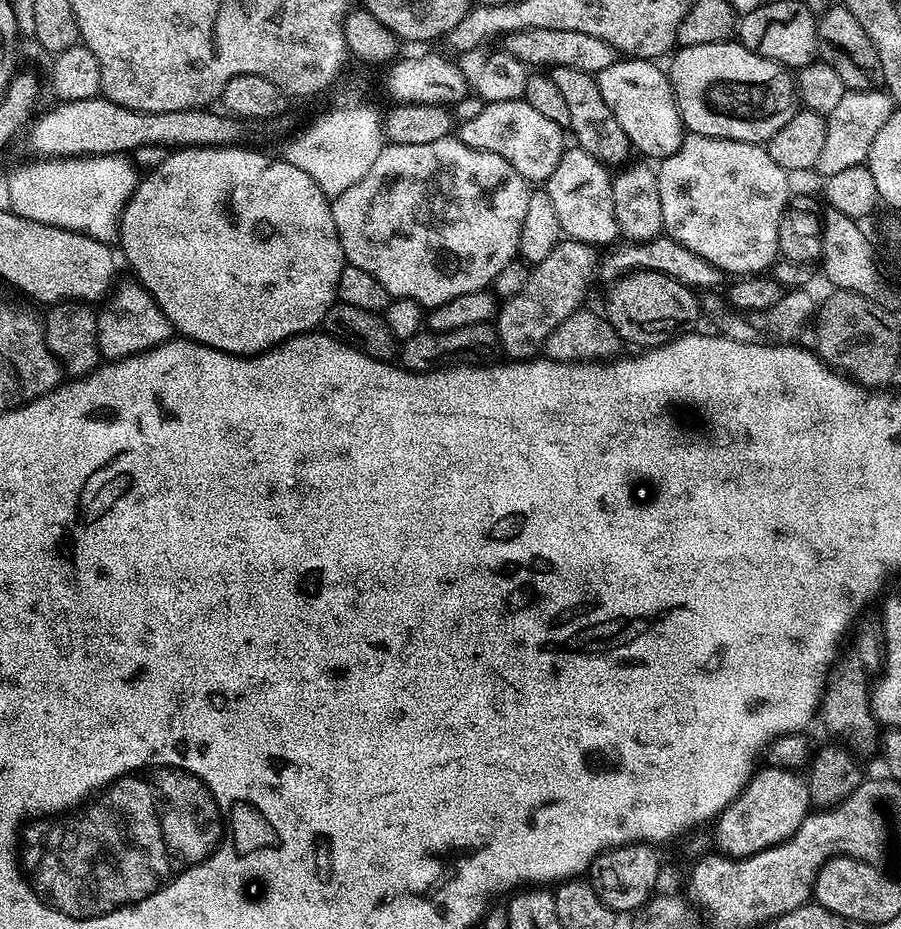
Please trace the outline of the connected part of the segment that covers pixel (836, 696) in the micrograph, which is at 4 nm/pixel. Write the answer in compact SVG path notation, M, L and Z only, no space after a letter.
M855 658L841 659L832 665L832 671L828 674L828 683L824 686L822 703L818 709L818 720L824 723L824 728L832 736L837 736L839 743L857 757L868 756L878 748L878 725L876 717L872 715L872 697L870 695L870 676L864 671L864 667Z

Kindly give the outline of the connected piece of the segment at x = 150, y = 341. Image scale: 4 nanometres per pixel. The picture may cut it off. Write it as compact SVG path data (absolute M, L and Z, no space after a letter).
M135 278L122 280L113 287L107 297L108 308L101 307L96 313L100 355L108 362L145 352L164 344L174 336L170 318L166 318L164 311L156 305L156 299L144 289L144 285Z

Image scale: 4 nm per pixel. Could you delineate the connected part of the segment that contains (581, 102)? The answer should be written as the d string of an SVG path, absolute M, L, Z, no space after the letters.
M558 66L550 72L554 86L564 95L566 106L570 109L570 136L575 147L586 150L586 154L594 154L598 162L609 169L616 170L619 164L629 163L628 155L633 155L634 149L630 138L626 138L626 130L618 126L618 118L614 118L614 110L606 106L606 98L602 98L602 90L598 86L596 76L591 72L574 70L570 66Z

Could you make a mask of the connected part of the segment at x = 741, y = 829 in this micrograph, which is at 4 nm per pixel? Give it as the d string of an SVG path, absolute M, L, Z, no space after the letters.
M761 767L753 771L748 785L715 817L716 844L721 853L733 858L753 856L770 846L778 846L802 826L810 814L808 785L803 775L786 768Z

